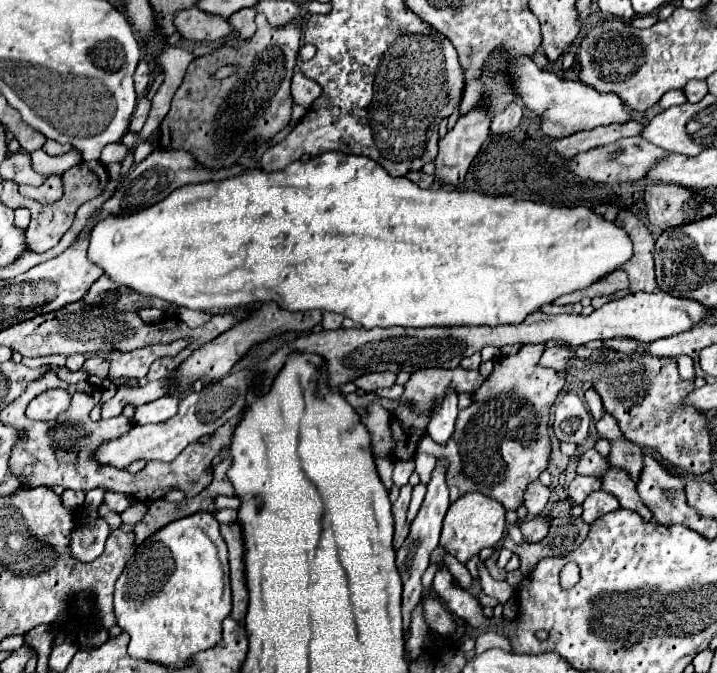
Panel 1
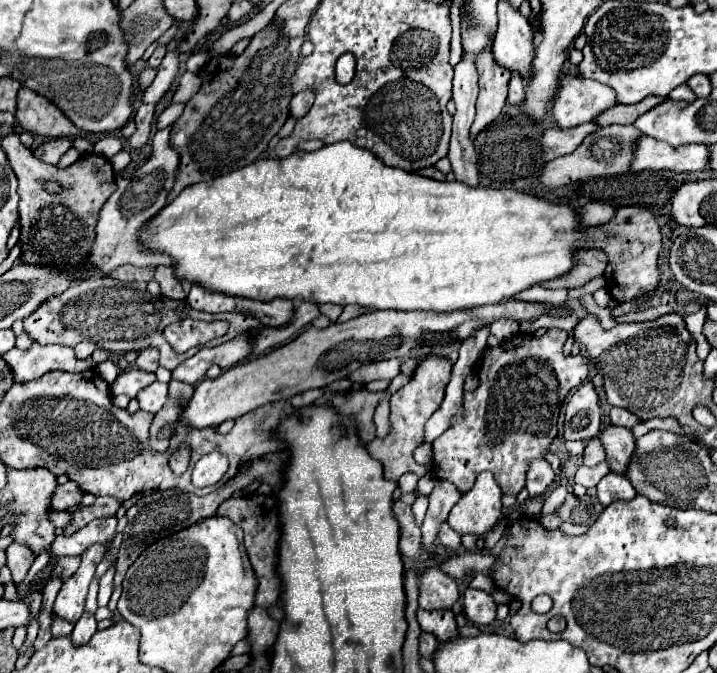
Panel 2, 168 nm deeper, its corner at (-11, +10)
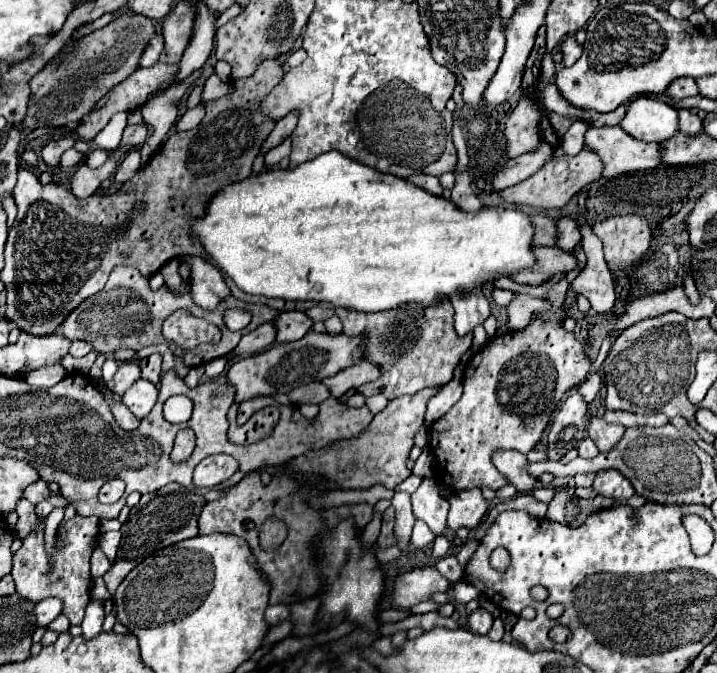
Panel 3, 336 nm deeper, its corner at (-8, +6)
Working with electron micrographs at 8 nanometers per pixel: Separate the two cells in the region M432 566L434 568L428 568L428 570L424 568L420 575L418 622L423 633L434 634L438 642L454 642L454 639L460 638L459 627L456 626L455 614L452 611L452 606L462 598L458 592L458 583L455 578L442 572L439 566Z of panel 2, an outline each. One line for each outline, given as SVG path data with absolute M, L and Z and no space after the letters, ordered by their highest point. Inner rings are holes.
M437 565L424 568L420 575L419 609L450 610L462 597L455 578L442 572Z
M418 609L417 618L423 633L434 634L438 642L454 642L454 639L460 638L452 609L433 611Z

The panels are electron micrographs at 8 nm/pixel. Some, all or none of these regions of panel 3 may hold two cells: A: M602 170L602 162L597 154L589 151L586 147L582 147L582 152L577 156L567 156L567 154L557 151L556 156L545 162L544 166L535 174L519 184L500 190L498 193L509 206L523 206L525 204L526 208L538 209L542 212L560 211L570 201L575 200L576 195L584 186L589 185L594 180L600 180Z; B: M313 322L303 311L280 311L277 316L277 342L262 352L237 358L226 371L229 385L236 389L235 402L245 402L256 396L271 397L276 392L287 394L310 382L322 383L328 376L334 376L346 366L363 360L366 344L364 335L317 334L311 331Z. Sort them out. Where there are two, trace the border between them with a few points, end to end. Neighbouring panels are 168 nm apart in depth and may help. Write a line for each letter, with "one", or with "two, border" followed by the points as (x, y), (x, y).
A: one
B: two, border (310, 331), (292, 341), (277, 342)

